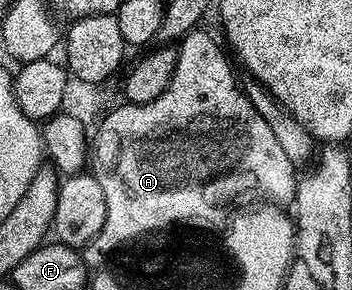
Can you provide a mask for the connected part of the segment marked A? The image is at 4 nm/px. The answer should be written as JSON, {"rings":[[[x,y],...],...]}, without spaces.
{"rings":[[[198,27],[181,38],[171,83],[159,99],[151,99],[151,103],[142,105],[121,103],[118,109],[109,109],[96,122],[97,134],[91,137],[91,172],[97,178],[99,187],[103,187],[103,199],[107,199],[107,219],[103,219],[103,229],[99,235],[95,235],[90,245],[80,250],[82,259],[89,267],[97,267],[94,265],[104,259],[105,253],[115,252],[120,245],[122,248],[143,231],[176,221],[206,223],[215,212],[228,210],[232,201],[249,197],[252,193],[257,199],[269,203],[294,200],[298,178],[298,174],[293,173],[294,161],[287,159],[271,127],[267,127],[259,111],[251,107],[251,99],[247,99],[242,82],[239,77],[237,81],[229,66],[230,58],[222,42],[217,42],[203,30]]]}

